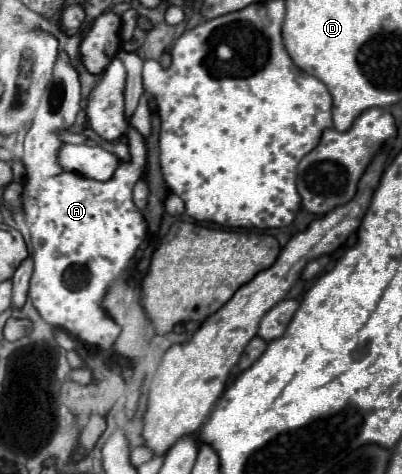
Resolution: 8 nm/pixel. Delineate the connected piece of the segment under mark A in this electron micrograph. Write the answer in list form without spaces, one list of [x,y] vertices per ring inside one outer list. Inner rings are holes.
[[[113,58],[87,96],[85,106],[89,126],[95,134],[107,142],[119,140],[121,136],[127,138],[131,160],[119,162],[111,180],[99,182],[75,176],[75,172],[61,172],[35,184],[27,184],[23,190],[23,210],[25,222],[29,224],[33,244],[31,254],[35,262],[29,298],[45,322],[65,328],[79,340],[101,350],[109,350],[121,332],[101,308],[101,300],[111,282],[131,264],[137,248],[147,236],[147,220],[131,198],[135,182],[145,176],[147,148],[143,136],[129,126],[123,92],[125,66]]]

